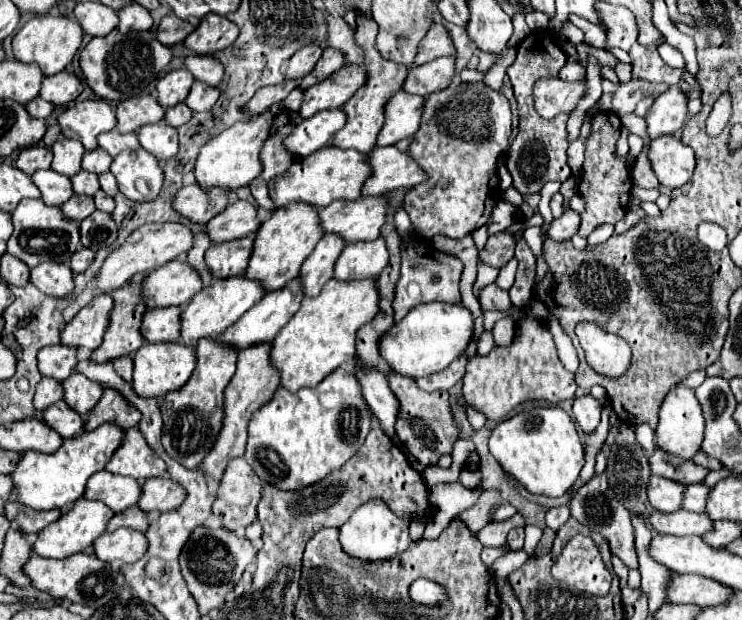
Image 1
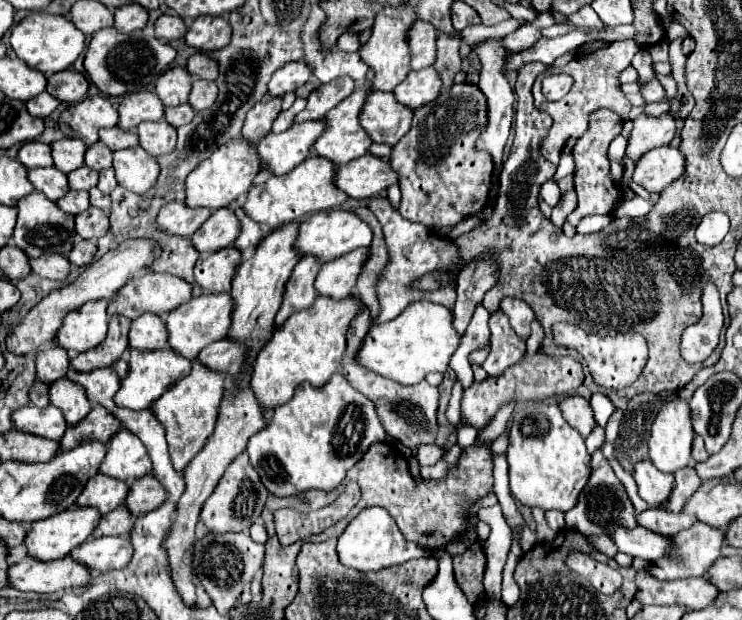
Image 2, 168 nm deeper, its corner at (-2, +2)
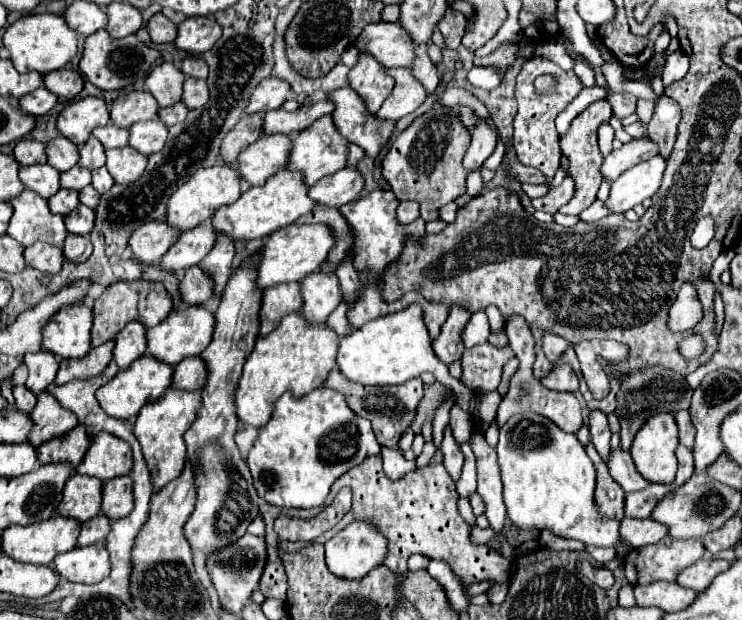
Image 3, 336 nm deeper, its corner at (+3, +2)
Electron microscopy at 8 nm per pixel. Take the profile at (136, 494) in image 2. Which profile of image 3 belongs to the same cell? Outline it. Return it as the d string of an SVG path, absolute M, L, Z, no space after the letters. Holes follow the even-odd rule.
M129 475L111 479L103 487L103 509L101 513L109 519L121 519L133 511L133 479Z

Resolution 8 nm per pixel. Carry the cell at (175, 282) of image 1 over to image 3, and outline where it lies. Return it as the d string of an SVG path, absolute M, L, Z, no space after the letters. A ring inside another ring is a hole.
M117 281L109 285L93 305L93 347L113 339L129 321L141 321L145 327L155 327L173 309L173 297L169 291L155 281Z

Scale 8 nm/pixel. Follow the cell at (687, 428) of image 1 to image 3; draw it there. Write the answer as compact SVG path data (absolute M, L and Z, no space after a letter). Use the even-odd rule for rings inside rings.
M673 413L653 415L635 435L631 457L637 471L653 483L671 483L677 471L675 449L679 445L679 429Z

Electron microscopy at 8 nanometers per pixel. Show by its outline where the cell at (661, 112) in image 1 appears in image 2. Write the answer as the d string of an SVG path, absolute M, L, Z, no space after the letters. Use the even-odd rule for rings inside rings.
M670 113L662 117L646 117L640 115L634 121L634 129L628 139L626 157L632 161L638 161L644 153L668 145L676 133L676 121Z

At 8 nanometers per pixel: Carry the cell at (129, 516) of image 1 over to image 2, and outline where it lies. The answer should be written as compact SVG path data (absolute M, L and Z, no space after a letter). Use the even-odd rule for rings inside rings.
M120 505L120 507L116 507L114 511L110 511L108 515L104 515L100 519L100 523L96 525L92 535L94 537L106 537L106 535L122 537L122 535L130 533L132 523L134 523L134 517L130 515L130 511L126 511L124 505Z

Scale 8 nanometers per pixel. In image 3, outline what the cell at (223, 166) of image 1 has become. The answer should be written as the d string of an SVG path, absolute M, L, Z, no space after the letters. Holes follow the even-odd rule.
M217 163L213 167L205 167L197 171L185 185L181 185L167 203L167 221L173 227L179 227L181 231L193 229L195 225L211 219L215 211L223 205L229 205L237 201L241 195L241 175L235 165L229 163Z

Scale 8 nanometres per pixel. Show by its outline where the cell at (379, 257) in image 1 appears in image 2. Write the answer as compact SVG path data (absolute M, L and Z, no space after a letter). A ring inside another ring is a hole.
M360 247L350 251L342 259L322 265L314 283L316 293L336 301L350 297L354 293L354 285L366 261L366 255L368 255L368 247Z

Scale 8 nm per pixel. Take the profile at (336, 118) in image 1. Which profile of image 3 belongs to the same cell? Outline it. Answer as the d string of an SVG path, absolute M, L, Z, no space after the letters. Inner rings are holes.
M261 135L237 157L239 175L249 185L263 185L271 175L289 165L289 135ZM241 161L241 163L239 163Z

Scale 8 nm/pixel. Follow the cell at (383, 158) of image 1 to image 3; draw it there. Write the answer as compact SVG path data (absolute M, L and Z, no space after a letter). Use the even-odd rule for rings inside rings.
M345 167L335 175L319 179L313 187L309 187L311 199L327 207L341 207L359 197L365 187L365 179L357 167Z

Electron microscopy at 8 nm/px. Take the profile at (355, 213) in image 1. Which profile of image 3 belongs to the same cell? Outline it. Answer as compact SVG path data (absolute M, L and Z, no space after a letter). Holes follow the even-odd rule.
M305 223L305 225L289 225L283 227L281 231L275 231L269 241L261 247L261 263L257 265L257 283L261 289L273 287L277 283L287 283L287 281L301 281L305 275L317 271L321 263L329 257L329 251L335 247L335 235L329 231L325 223Z

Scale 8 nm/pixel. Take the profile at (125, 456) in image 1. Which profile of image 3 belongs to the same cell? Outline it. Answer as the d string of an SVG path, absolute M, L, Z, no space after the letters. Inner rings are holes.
M97 433L93 435L91 447L83 457L83 463L77 467L77 473L109 481L121 475L129 475L131 467L133 451L129 443L111 433Z

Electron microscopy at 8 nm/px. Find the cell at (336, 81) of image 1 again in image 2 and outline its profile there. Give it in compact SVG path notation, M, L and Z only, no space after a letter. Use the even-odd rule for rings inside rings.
M340 77L334 79L332 83L320 85L310 97L308 97L308 105L304 111L300 111L294 117L294 123L304 123L304 121L316 121L316 119L324 119L324 115L336 107L340 101L344 101L346 97L350 97L354 91L354 81L350 77Z

